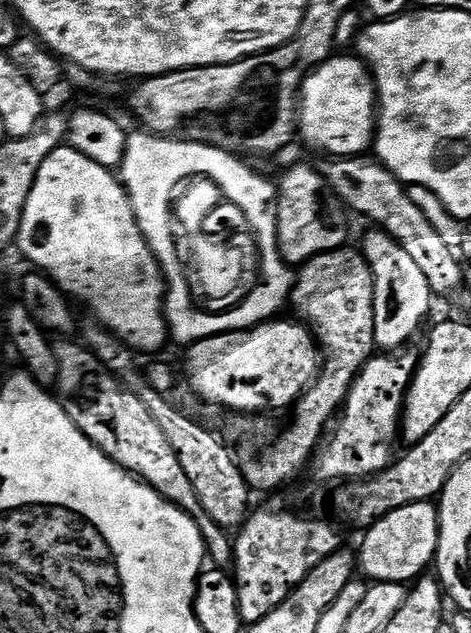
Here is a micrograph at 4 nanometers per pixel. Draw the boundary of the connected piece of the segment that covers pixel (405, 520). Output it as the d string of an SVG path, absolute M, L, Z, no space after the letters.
M421 501L400 507L381 517L363 537L362 554L357 554L356 561L371 582L413 582L429 570L429 565L431 568L438 555L438 506L434 501Z

